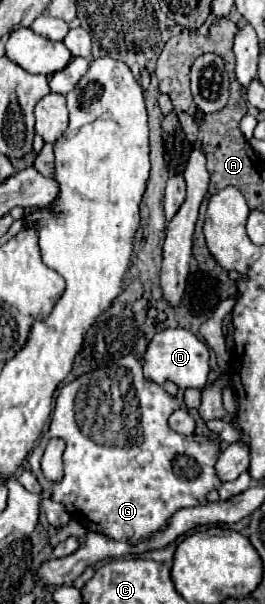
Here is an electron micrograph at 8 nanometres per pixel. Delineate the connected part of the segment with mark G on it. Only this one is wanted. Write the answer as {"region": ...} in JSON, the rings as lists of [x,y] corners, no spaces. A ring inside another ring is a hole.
{"region":[[[125,356],[121,360],[115,360],[113,364],[101,366],[85,376],[75,378],[67,386],[61,388],[51,426],[43,434],[39,446],[31,452],[29,464],[43,490],[51,490],[51,500],[65,506],[71,518],[75,518],[81,526],[85,526],[89,532],[99,532],[103,536],[109,536],[113,540],[123,540],[131,546],[139,544],[141,540],[147,540],[155,532],[161,532],[167,528],[169,518],[189,506],[203,506],[207,504],[207,494],[211,490],[221,488],[221,480],[215,472],[215,462],[219,458],[219,444],[205,444],[207,438],[201,434],[181,436],[173,432],[167,426],[167,418],[173,410],[179,408],[179,400],[169,396],[161,386],[155,386],[153,382],[145,380],[141,376],[141,360],[135,356]],[[131,406],[135,406],[137,414],[133,414],[131,420]],[[51,438],[63,438],[65,440],[65,476],[61,482],[51,484],[45,479],[39,458],[43,454],[45,442]]]}

